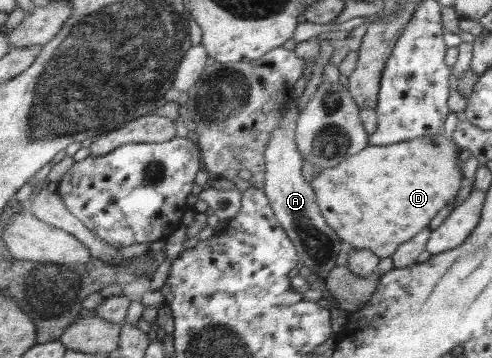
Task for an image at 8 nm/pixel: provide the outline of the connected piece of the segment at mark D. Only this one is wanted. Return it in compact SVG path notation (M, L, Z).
M443 134L388 146L370 144L338 166L323 169L311 183L317 191L317 203L321 206L326 222L337 231L342 242L348 242L351 248L370 249L380 258L388 258L397 252L400 245L412 240L428 227L442 209L452 204L464 180L461 151L462 148L453 137Z

